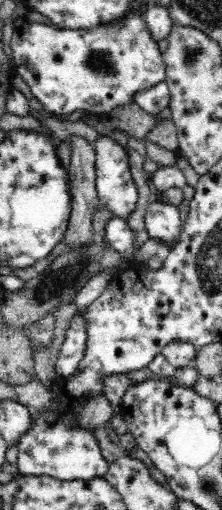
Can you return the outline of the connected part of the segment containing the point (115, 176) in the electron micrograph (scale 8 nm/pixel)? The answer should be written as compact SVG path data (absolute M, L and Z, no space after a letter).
M104 137L96 142L96 154L98 155L95 163L95 189L99 205L113 216L127 221L138 207L138 189L132 179L126 151L119 141Z

